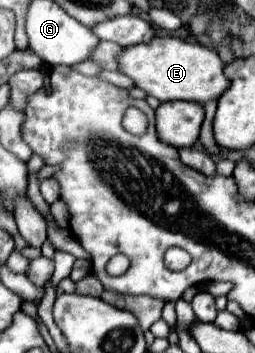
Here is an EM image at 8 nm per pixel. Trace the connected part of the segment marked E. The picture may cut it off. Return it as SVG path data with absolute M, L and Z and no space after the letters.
M154 37L150 43L140 43L128 47L120 57L120 73L136 81L140 89L158 101L192 101L208 103L218 99L230 85L230 79L224 75L226 63L218 57L216 51L200 45L198 41L184 41L178 37Z

